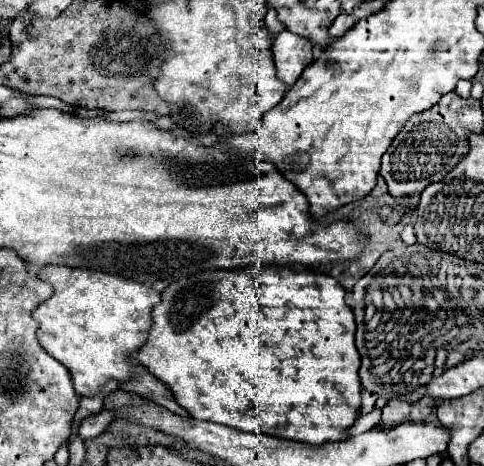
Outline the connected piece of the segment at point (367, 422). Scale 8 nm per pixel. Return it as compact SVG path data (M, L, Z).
M371 410L369 414L357 418L357 422L349 428L349 436L355 436L355 434L361 434L361 432L371 430L379 422L379 418L381 418L381 410Z

